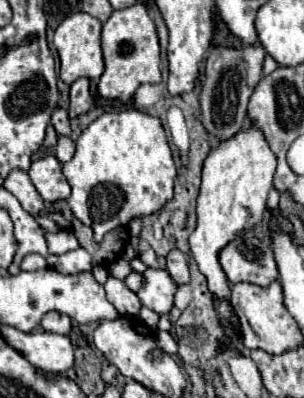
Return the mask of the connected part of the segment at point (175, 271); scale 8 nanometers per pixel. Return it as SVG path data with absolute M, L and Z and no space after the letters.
M179 249L169 251L167 259L167 271L173 277L175 283L189 283L189 267L187 267L187 255L181 253Z

